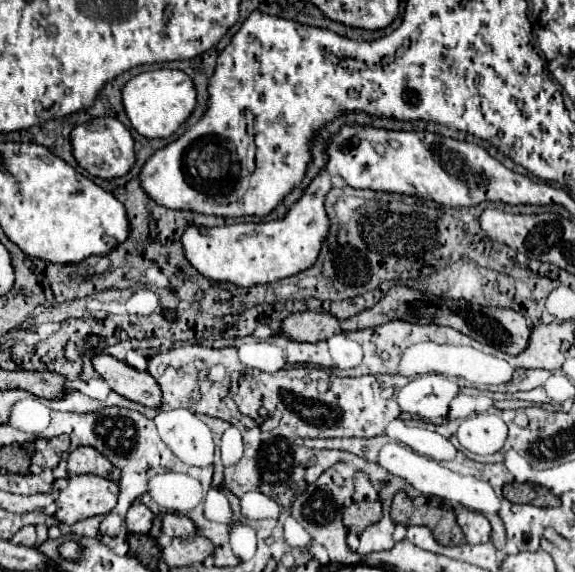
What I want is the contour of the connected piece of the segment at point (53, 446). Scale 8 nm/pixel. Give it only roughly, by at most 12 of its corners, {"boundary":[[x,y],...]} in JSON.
{"boundary":[[68,436],[48,440],[42,452],[32,456],[40,468],[56,468],[70,446]]}

